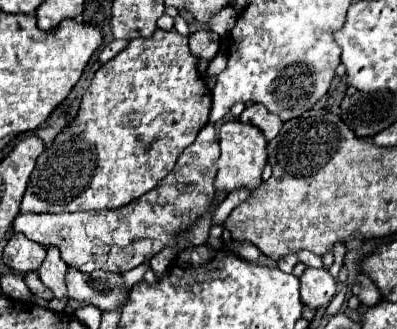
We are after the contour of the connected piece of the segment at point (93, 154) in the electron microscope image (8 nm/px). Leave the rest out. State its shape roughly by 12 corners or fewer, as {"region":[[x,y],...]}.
{"region":[[187,36],[103,64],[21,212],[125,206],[209,122]]}

